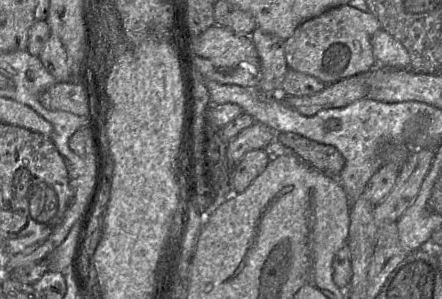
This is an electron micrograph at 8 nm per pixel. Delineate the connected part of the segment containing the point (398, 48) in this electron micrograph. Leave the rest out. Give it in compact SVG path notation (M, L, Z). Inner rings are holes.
M383 29L372 36L373 54L380 67L408 69L410 56L403 44Z

